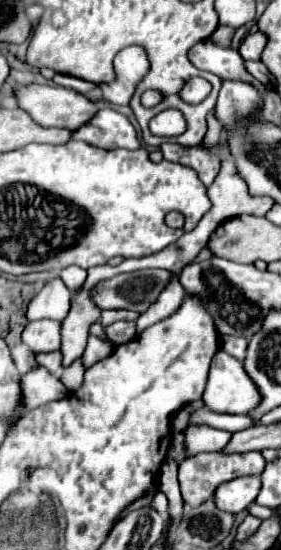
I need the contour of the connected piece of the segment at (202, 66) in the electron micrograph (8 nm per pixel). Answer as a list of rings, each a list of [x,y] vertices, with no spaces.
[[[209,39],[197,43],[195,47],[191,47],[189,51],[189,61],[199,67],[200,70],[209,71],[221,79],[247,79],[249,83],[253,83],[259,91],[265,91],[265,87],[261,83],[257,83],[243,67],[243,59],[237,51],[231,49],[221,49],[215,47]]]

